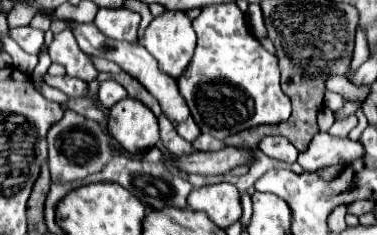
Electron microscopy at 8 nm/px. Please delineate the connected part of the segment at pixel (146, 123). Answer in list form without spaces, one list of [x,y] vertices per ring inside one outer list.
[[[133,98],[119,100],[109,108],[109,132],[129,152],[145,152],[159,140],[155,114]]]

